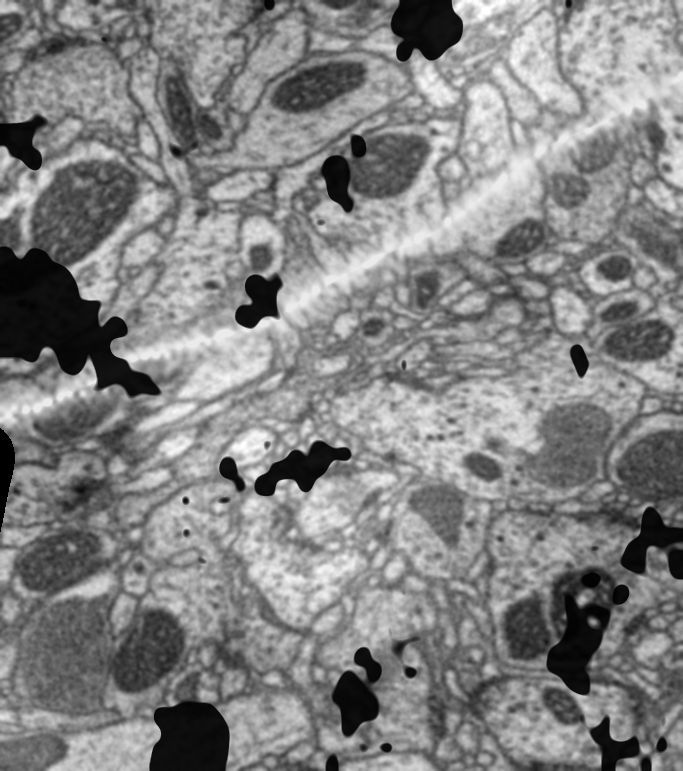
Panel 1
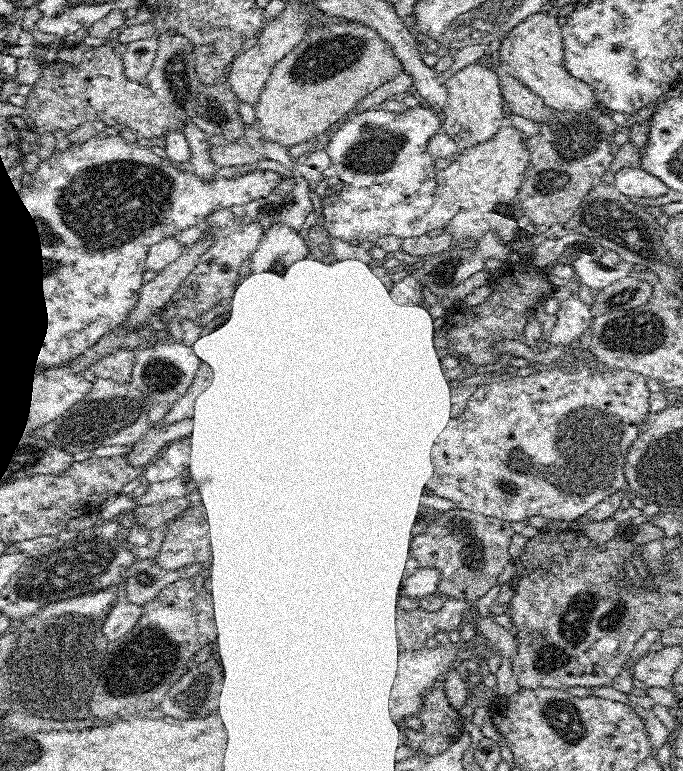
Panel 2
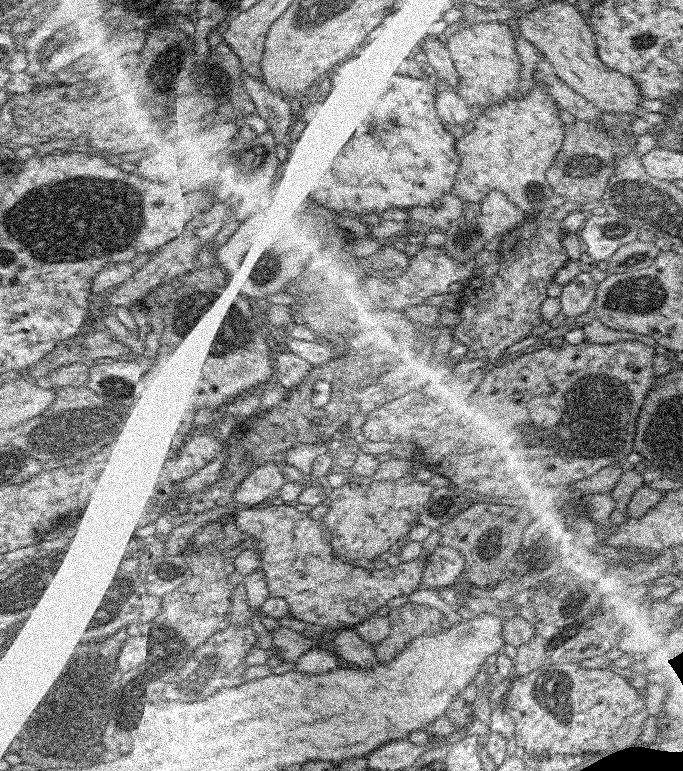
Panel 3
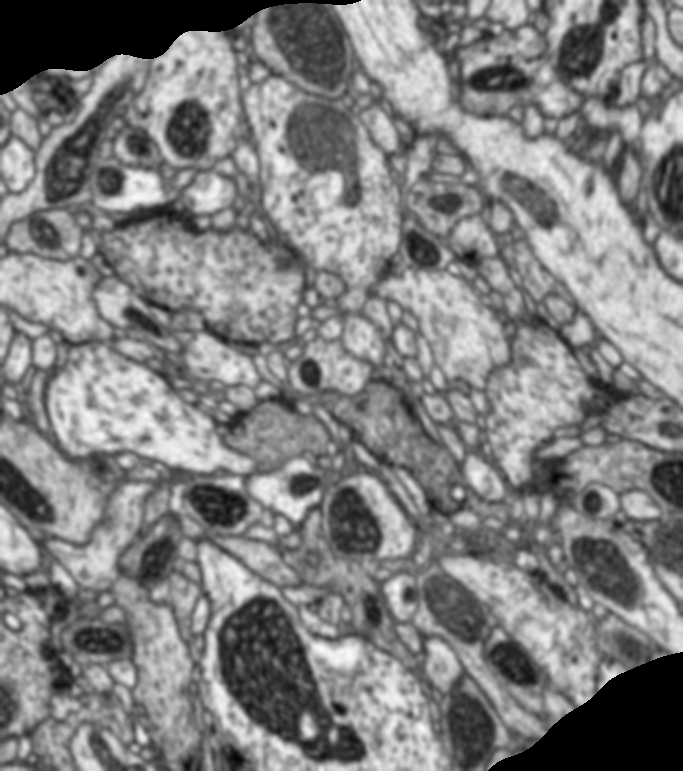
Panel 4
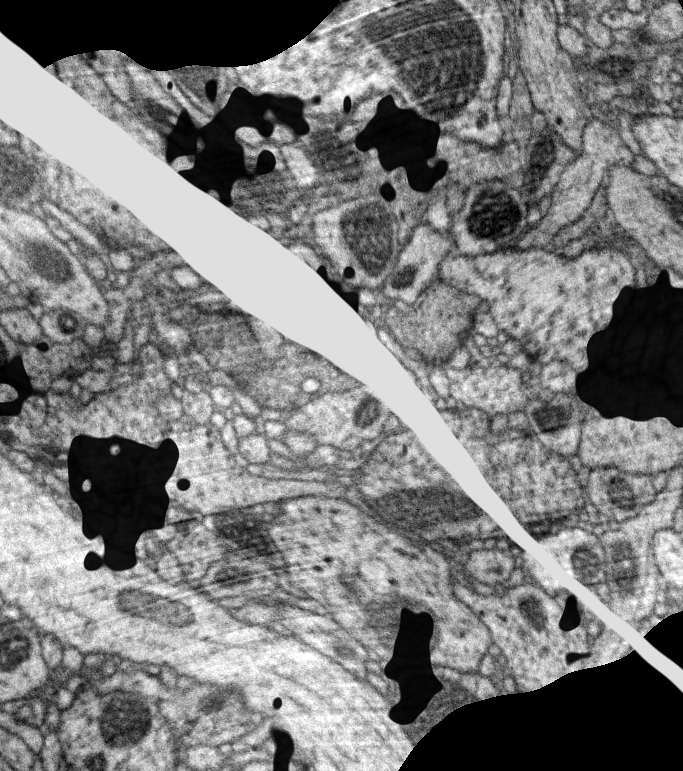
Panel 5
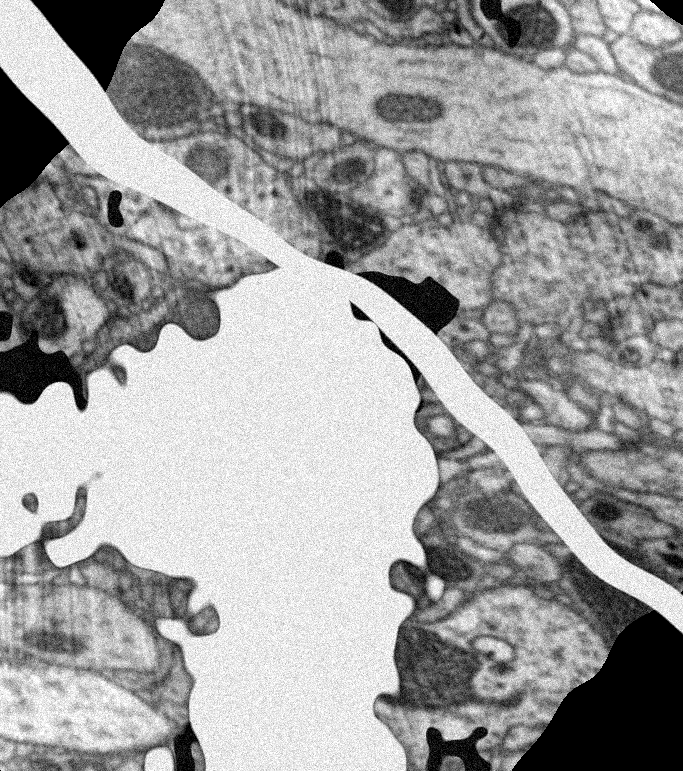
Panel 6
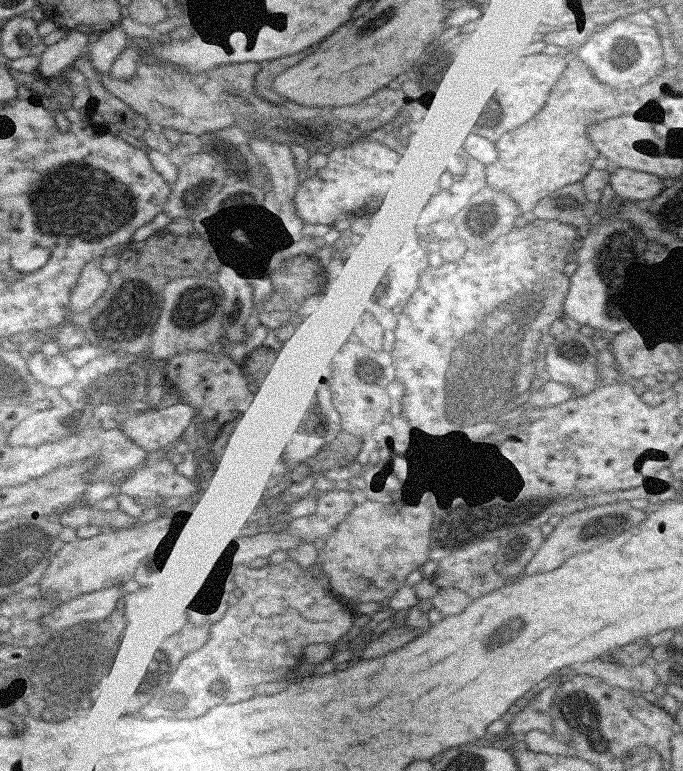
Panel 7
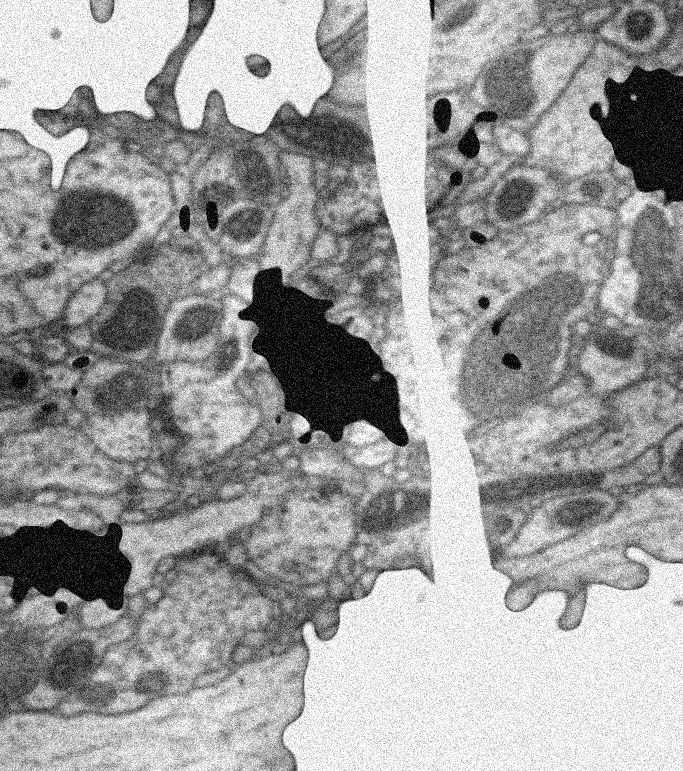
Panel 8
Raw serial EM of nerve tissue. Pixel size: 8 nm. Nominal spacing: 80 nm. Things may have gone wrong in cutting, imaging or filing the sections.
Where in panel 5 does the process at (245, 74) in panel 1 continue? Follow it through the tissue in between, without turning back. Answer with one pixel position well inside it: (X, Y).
(603, 146)

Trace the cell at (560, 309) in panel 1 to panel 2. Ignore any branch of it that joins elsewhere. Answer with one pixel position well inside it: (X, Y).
(574, 318)

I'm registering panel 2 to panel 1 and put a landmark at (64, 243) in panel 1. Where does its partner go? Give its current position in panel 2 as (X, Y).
(93, 237)

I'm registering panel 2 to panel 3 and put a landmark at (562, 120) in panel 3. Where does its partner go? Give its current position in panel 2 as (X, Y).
(537, 137)

